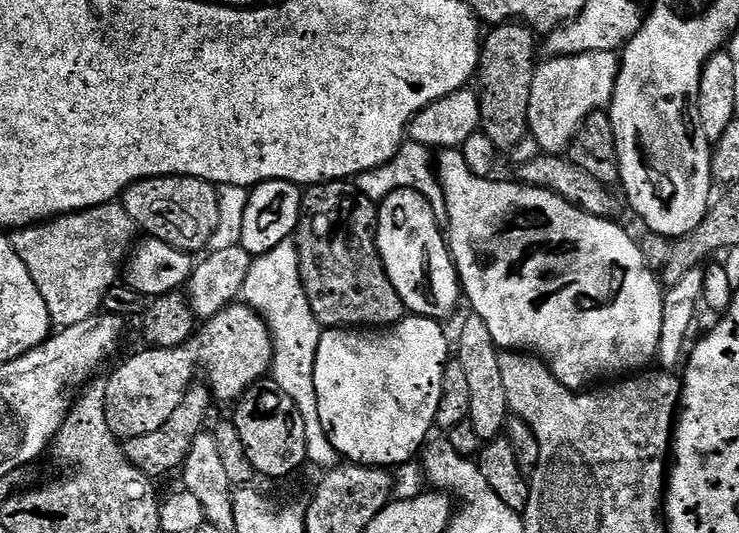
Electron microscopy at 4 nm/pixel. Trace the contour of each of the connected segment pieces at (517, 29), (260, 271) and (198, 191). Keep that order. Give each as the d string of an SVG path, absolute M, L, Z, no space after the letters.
M509 22L495 25L492 32L483 37L480 45L478 69L478 95L480 99L479 131L494 142L497 153L511 153L520 142L529 137L528 111L530 110L530 86L534 86L537 33L527 24Z
M286 239L274 246L274 250L253 259L246 274L242 300L264 319L272 335L270 376L281 390L294 398L294 406L298 406L298 414L302 414L302 422L306 422L307 463L317 464L320 470L337 467L342 457L334 450L334 446L330 446L326 430L322 430L322 418L318 418L318 394L314 390L314 358L318 358L322 326L314 318L314 310L310 310L306 290L300 281L295 239Z
M159 176L153 180L139 180L125 190L122 203L126 214L135 222L137 229L145 237L153 240L161 240L178 250L189 254L203 253L207 249L210 238L218 226L218 214L220 213L220 194L217 185L190 178L189 176Z

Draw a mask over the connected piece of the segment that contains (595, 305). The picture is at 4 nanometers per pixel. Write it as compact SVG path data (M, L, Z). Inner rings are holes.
M445 148L435 157L434 167L437 179L440 181L442 194L445 195L446 239L448 251L456 263L456 272L460 276L460 286L463 299L469 304L471 311L490 330L490 338L494 338L496 347L501 350L511 350L531 354L544 361L552 369L554 378L562 386L573 390L584 390L597 382L609 378L620 378L625 374L636 374L647 369L648 363L657 359L662 336L662 310L664 309L665 289L658 279L657 273L649 268L639 243L624 228L615 224L615 219L602 216L591 216L570 202L563 200L558 194L550 194L541 188L531 188L519 182L496 180L479 176L466 166L466 158L457 149ZM516 220L516 236L500 236Z

